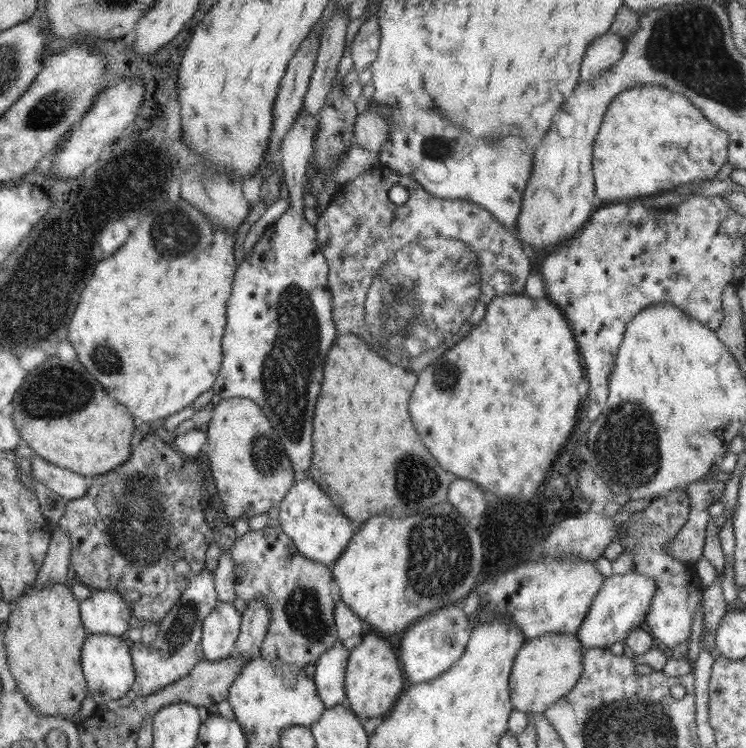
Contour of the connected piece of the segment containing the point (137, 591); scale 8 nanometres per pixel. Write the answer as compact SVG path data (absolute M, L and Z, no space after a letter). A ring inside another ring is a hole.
M153 432L132 445L132 454L126 462L106 474L95 476L84 496L69 499L58 525L70 535L70 564L78 582L96 591L116 589L130 603L133 617L158 625L188 588L187 577L174 571L174 562L184 560L195 573L202 571L206 567L206 550L216 541L217 534L211 516L208 524L208 514L204 514L202 508L202 490L208 484L202 460L177 452Z

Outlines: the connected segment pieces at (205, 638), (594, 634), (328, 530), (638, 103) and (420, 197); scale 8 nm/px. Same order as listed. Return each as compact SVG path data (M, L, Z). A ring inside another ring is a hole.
M218 601L203 623L201 646L206 660L214 662L231 657L241 634L242 620L242 613L236 610L233 602Z
M636 570L626 574L612 573L611 577L606 577L602 582L602 588L598 590L598 594L590 604L584 623L581 623L576 633L583 648L590 650L610 647L614 642L624 643L630 631L643 627L654 592L656 592L656 579L642 575Z
M308 477L304 480L294 481L286 496L278 504L278 521L280 527L298 547L304 557L330 566L331 562L345 551L354 534L352 521L332 503L322 487Z
M636 85L614 96L604 114L593 147L596 199L603 204L638 201L694 183L709 183L729 166L730 134L706 119L684 94L662 85Z
M380 163L365 174L356 176L347 184L340 186L334 195L333 202L342 207L345 216L338 216L336 212L332 212L334 204L330 204L326 211L319 214L315 227L316 240L322 245L322 253L326 257L328 267L330 267L328 276L329 286L332 290L332 317L334 317L336 331L338 331L339 335L352 333L362 337L364 341L370 343L370 346L376 348L378 353L382 354L382 357L386 357L394 365L402 364L404 369L418 374L422 369L433 364L434 360L442 355L442 352L452 348L458 340L462 340L476 324L482 321L482 317L486 313L486 307L492 302L494 297L504 294L524 293L525 284L532 270L529 250L516 237L515 232L499 223L498 220L474 202L437 198L434 195L430 195L414 178L395 174L394 170ZM399 184L404 186L409 194L408 201L403 206L396 206L388 197L388 190L392 186Z

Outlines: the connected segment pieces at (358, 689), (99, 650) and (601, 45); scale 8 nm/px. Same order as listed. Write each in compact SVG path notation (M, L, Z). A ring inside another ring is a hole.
M370 631L362 636L359 644L353 643L345 673L345 694L350 708L358 718L372 718L388 712L406 689L406 679L402 674L396 650L382 634Z
M88 634L81 649L81 668L86 677L88 697L99 705L123 698L136 681L130 642L110 634Z
M610 32L596 38L586 49L580 67L580 79L591 81L610 69L624 54L625 40Z

